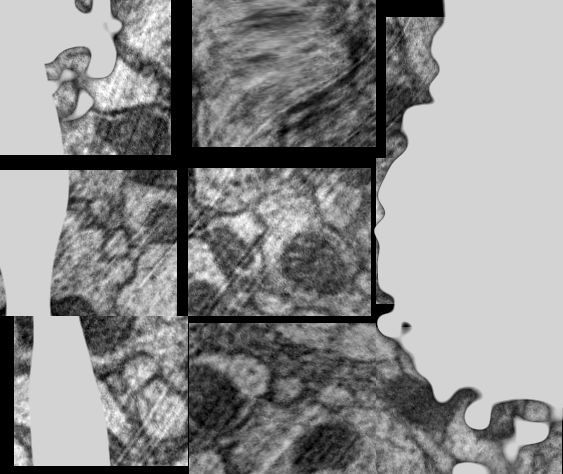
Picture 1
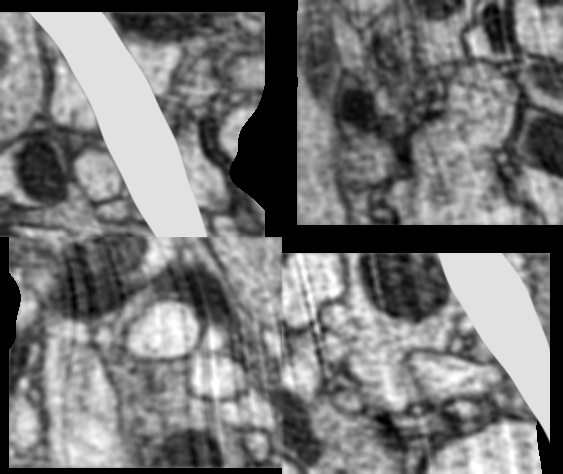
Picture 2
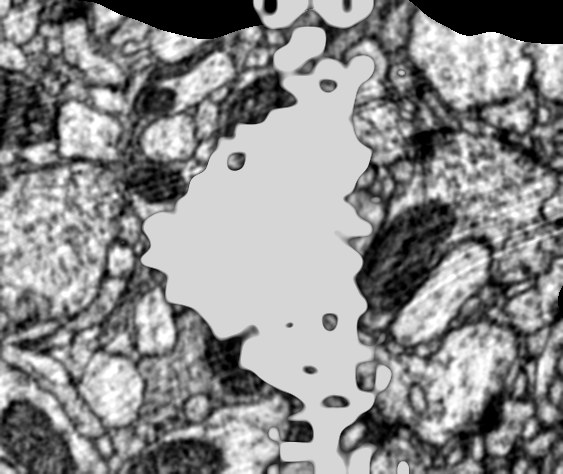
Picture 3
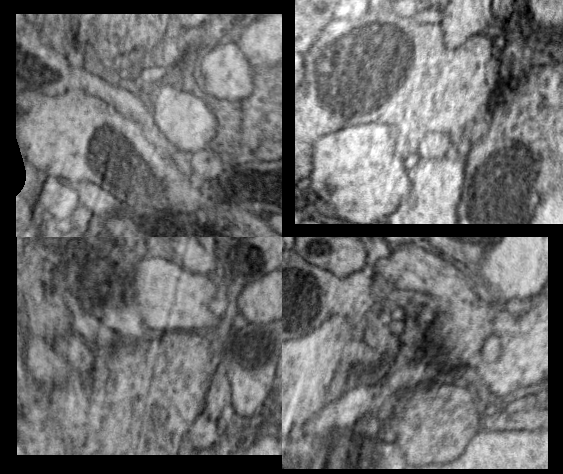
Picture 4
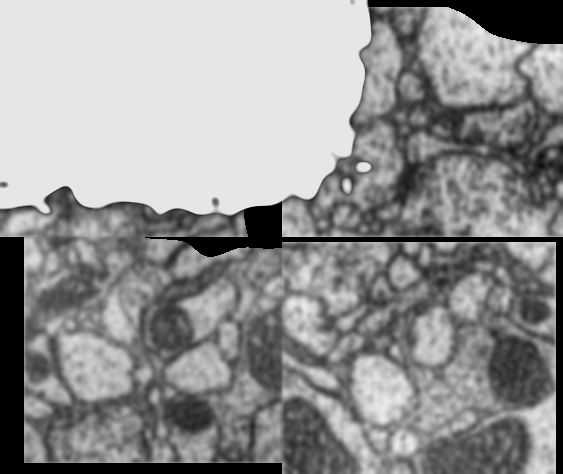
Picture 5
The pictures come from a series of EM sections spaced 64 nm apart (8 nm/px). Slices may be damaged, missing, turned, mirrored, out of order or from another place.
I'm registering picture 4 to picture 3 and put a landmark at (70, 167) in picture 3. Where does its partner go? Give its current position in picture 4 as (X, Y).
(162, 339)

